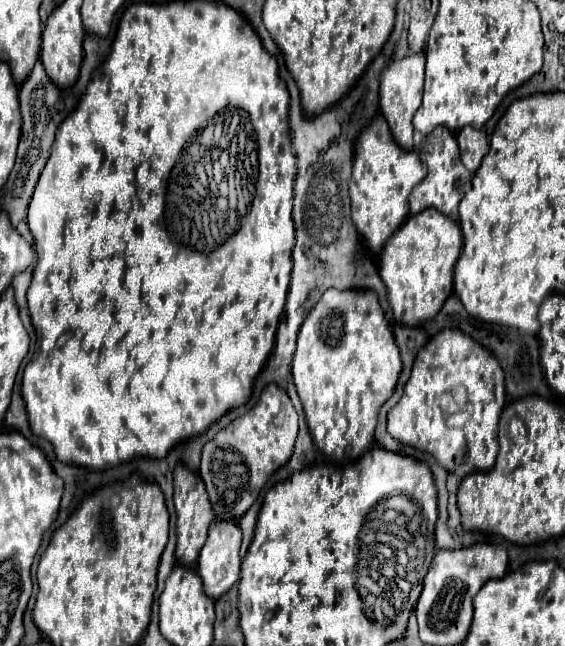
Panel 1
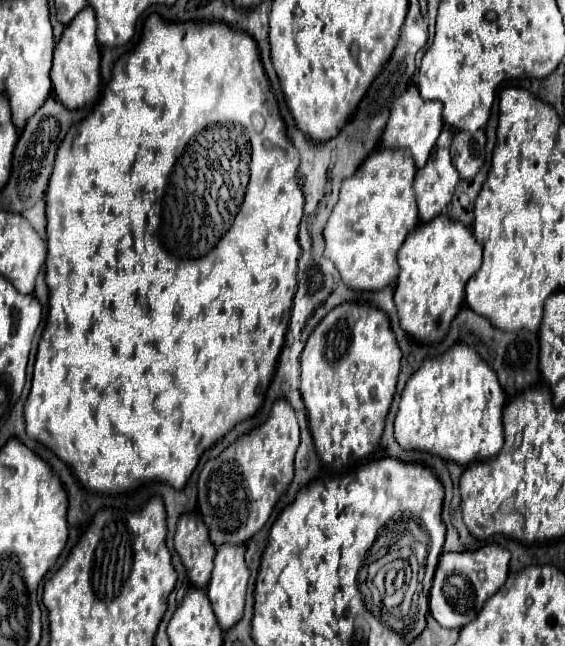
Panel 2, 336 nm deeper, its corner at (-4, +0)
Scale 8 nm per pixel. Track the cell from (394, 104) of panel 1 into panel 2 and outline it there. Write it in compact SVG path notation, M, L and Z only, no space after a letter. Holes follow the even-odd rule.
M410 85L394 103L396 107L390 113L390 119L386 123L384 135L382 135L382 145L388 149L408 149L416 161L416 167L422 169L426 165L426 159L430 157L436 139L442 131L442 107L438 103L424 101L418 93L416 85Z

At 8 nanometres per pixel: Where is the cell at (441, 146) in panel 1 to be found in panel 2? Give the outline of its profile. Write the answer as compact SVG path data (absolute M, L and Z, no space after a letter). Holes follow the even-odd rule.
M448 129L436 141L436 147L424 169L418 169L414 181L414 193L418 201L420 221L430 221L440 215L454 195L454 187L460 181L458 171L450 161L450 139Z

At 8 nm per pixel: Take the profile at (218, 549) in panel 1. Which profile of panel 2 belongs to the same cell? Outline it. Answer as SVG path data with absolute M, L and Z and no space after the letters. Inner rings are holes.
M226 543L216 549L214 571L206 591L222 629L230 629L240 621L248 577L250 571L244 563L244 547L230 547Z

